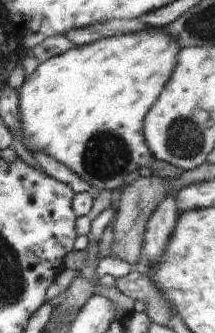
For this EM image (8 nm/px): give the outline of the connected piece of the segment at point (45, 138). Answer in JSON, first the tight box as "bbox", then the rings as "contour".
{"bbox":[19,30,182,190],"contour":[[[142,30],[74,46],[63,54],[48,58],[25,79],[19,90],[22,126],[19,139],[31,153],[46,152],[95,190],[123,186],[125,178],[129,174],[135,175],[137,168],[149,168],[152,151],[146,143],[143,119],[170,81],[182,48],[167,31]]]}

